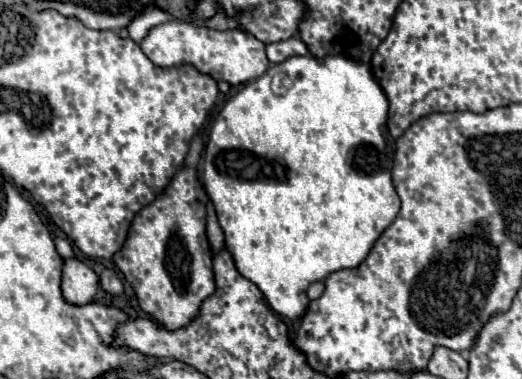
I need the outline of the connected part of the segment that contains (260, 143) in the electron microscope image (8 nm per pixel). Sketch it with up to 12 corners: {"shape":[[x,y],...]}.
{"shape":[[290,56],[220,110],[202,182],[278,316],[400,198],[368,64]]}

